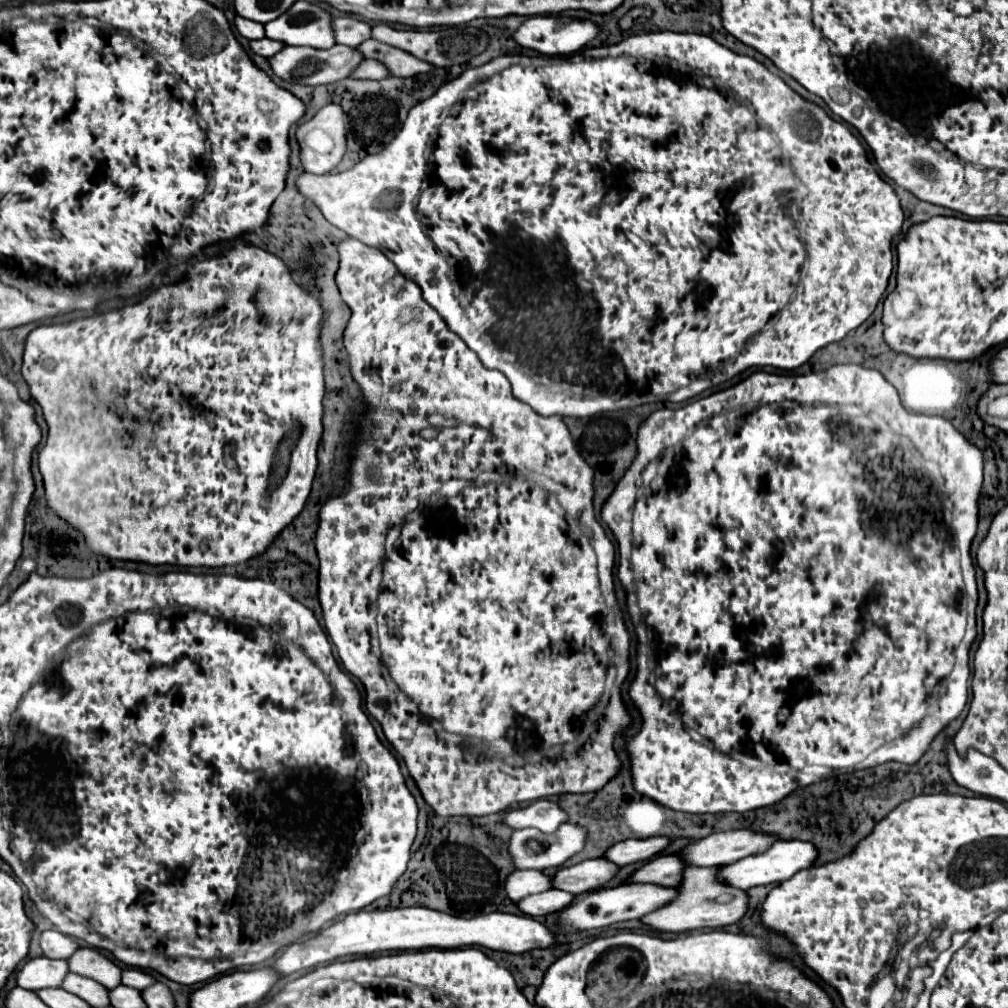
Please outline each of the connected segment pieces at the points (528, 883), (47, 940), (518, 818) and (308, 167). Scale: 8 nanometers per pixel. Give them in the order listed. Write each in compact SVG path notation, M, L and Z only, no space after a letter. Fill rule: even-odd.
M512 871L506 877L506 895L512 901L520 901L526 895L542 893L550 889L550 877L542 871Z
M44 931L40 935L40 947L44 955L72 955L72 951L78 949L76 941L60 931Z
M546 799L534 801L528 807L506 811L502 817L502 823L510 829L536 827L540 831L556 831L556 827L560 827L564 821L566 821L566 813L556 803Z
M336 103L322 107L310 121L304 121L302 125L298 125L296 141L300 145L300 163L302 163L304 171L314 173L314 175L330 173L346 153L344 135L346 135L344 111L340 111L340 105L336 105Z

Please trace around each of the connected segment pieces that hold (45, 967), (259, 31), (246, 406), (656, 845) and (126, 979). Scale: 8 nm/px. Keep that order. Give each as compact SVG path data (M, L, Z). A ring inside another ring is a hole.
M38 957L28 961L16 975L16 985L22 989L44 989L44 987L58 987L60 979L68 973L66 961L54 961L48 957Z
M236 17L234 25L236 25L238 33L242 37L246 37L246 39L260 39L260 37L264 37L264 25L260 25L256 21L250 21L250 19L244 19L244 17Z
M238 245L228 251L222 251L220 255L196 261L184 273L182 281L158 287L138 305L102 311L94 317L72 319L64 325L40 325L32 329L24 341L24 361L28 359L28 363L22 363L22 377L30 387L32 399L36 399L36 403L42 407L44 419L48 423L48 439L38 459L38 467L44 479L46 505L60 519L64 519L68 525L72 525L82 533L86 547L94 555L102 555L108 559L136 561L146 565L220 569L262 555L278 539L278 535L300 515L316 475L318 467L316 453L324 431L322 427L324 361L320 345L322 323L324 323L322 305L318 303L318 299L314 299L310 293L306 293L300 285L294 283L288 267L280 257L254 245ZM122 391L128 391L130 395L122 397ZM98 399L112 403L112 407L118 413L130 411L138 417L138 425L132 427L130 435L126 437L118 435L122 421L104 409L96 409ZM276 473L282 475L280 485L272 483L272 475Z
M652 837L652 839L626 839L620 843L614 843L606 853L604 859L608 859L614 865L628 865L628 863L640 863L652 859L652 853L660 853L668 847L668 837Z
M124 969L122 971L122 985L128 985L128 987L136 987L136 989L144 989L144 987L150 987L154 983L154 977L150 977L148 973L140 971L140 969Z

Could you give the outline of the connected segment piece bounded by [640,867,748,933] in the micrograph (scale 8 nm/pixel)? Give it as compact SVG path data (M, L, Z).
M688 867L682 871L682 881L676 885L676 897L646 915L640 917L644 925L650 925L658 931L682 933L692 929L718 929L732 923L738 923L748 909L748 895L744 891L736 891L734 887L724 887L716 883L716 867Z

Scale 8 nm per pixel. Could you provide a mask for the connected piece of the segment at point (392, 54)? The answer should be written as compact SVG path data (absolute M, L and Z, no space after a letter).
M374 39L360 43L356 49L364 55L364 59L376 59L376 61L384 63L392 77L406 79L406 77L414 77L414 75L420 75L424 71L430 71L428 63L408 55L406 51L396 51L396 47L376 43Z

